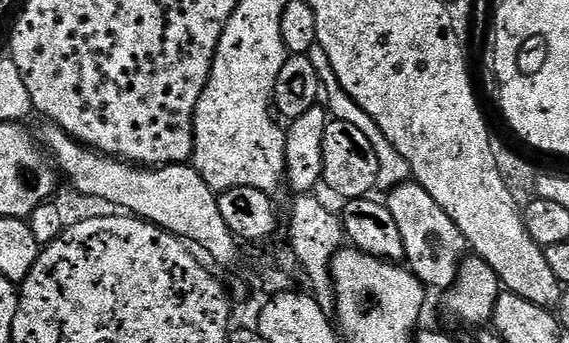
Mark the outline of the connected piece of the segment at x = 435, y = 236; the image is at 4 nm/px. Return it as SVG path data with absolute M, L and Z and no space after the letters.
M409 180L395 186L387 193L386 203L400 228L406 254L406 262L414 276L427 287L447 290L456 282L459 267L468 245L465 236L454 221L422 184Z

